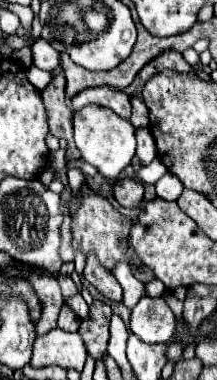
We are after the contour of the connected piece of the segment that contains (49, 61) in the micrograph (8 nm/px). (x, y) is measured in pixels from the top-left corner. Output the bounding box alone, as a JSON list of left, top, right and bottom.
[31,39,59,71]

